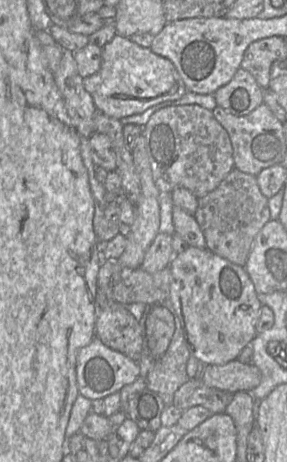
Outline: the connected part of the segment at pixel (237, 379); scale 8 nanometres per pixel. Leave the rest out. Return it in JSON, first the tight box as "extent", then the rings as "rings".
{"extent":[201,359,261,393],"rings":[[[235,359],[226,364],[206,365],[201,380],[209,387],[230,393],[250,392],[260,384],[261,372],[254,364]]]}

